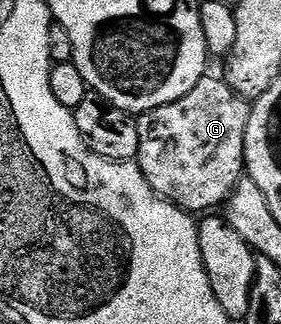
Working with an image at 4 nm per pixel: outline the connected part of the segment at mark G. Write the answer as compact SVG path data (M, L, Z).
M206 73L197 82L195 89L179 97L179 101L171 101L144 112L137 119L139 153L135 162L141 168L143 177L147 177L147 185L151 185L151 189L155 189L159 197L190 213L209 213L212 212L209 211L212 207L220 208L228 204L229 194L237 188L237 182L246 174L245 138L250 106L250 100L236 95L224 78L217 76L216 79L213 73Z

